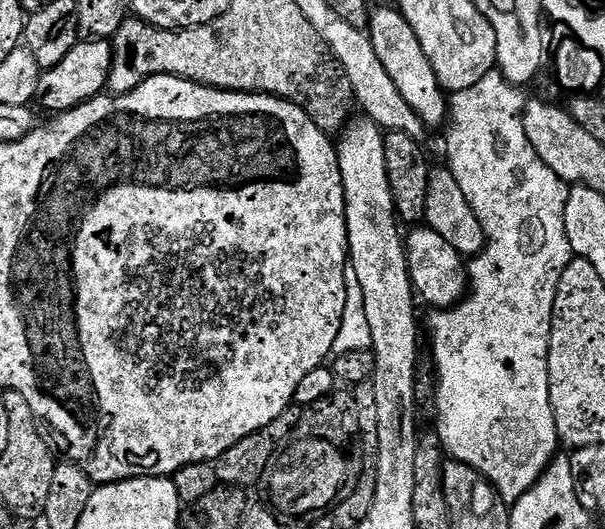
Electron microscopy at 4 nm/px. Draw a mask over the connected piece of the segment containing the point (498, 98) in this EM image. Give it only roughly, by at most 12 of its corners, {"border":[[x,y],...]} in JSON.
{"border":[[498,71],[445,164],[487,243],[431,312],[439,443],[508,506],[561,448],[569,188]]}

